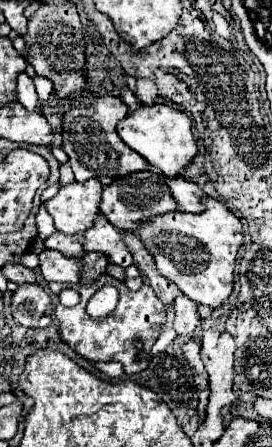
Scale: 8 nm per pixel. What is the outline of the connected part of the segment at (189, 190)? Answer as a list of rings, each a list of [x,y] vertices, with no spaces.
[[[179,177],[179,179],[167,179],[167,185],[173,193],[173,199],[177,201],[179,211],[199,211],[201,209],[199,197],[201,195],[205,197],[205,193],[193,181]]]

